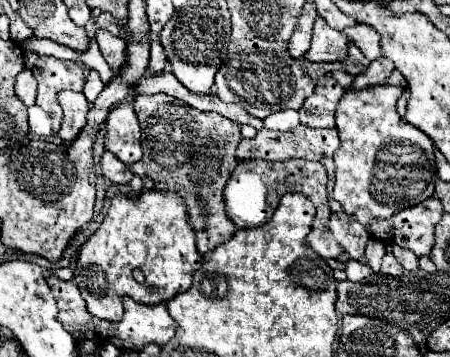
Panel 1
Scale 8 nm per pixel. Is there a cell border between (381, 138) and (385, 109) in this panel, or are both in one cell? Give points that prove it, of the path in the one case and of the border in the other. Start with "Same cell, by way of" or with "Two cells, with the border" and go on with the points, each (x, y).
Same cell, by way of (385, 124)

